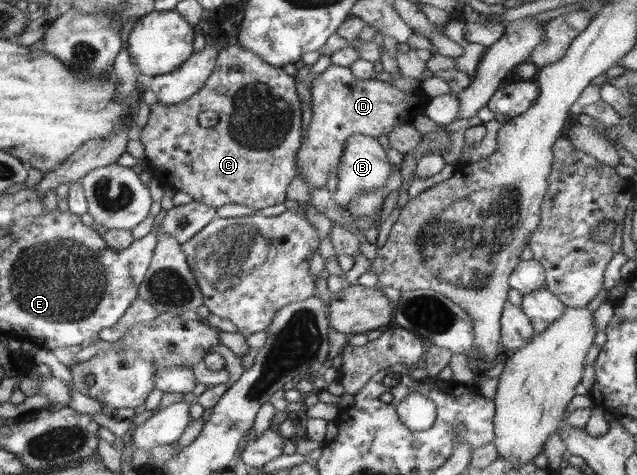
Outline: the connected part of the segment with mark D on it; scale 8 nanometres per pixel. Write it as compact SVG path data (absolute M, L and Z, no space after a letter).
M410 49L403 54L397 52L398 68L402 76L420 82L419 87L412 92L404 92L395 87L394 81L388 83L375 78L357 78L349 67L336 64L329 65L310 82L312 120L296 155L298 174L304 176L310 187L310 195L315 188L327 186L330 174L336 175L345 143L352 134L365 134L377 139L383 134L389 134L400 124L411 123L415 112L424 112L431 98L421 92L421 81L426 79L423 70L432 54L427 49Z

